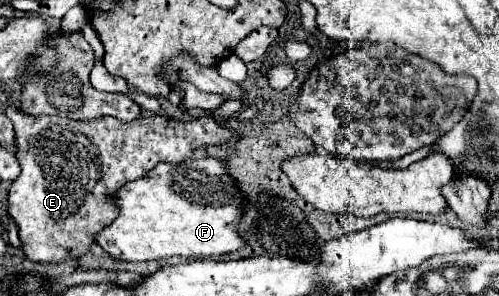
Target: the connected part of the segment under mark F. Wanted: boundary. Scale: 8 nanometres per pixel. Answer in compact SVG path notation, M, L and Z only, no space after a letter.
M188 158L180 164L160 162L144 178L124 184L124 188L114 192L110 200L120 212L110 226L106 226L96 234L94 242L108 256L116 260L142 262L142 260L160 260L164 256L204 258L204 256L220 256L226 252L236 252L244 244L244 240L238 234L242 194L236 188L234 178L228 176L224 164L214 158L198 158L198 160Z

